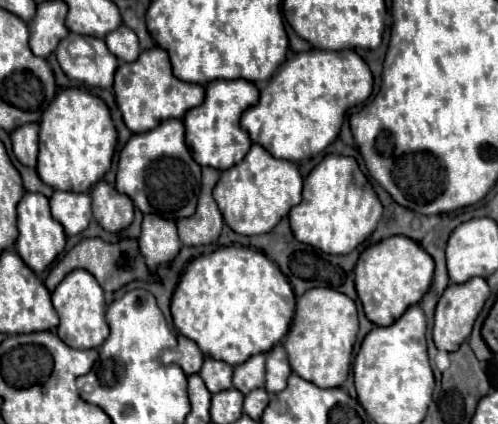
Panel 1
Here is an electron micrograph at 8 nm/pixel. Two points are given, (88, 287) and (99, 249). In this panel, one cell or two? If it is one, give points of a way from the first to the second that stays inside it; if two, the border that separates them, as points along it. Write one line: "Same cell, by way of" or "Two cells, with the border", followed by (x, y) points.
Two cells, with the border (52, 293), (69, 272), (82, 268), (95, 276), (107, 297)

